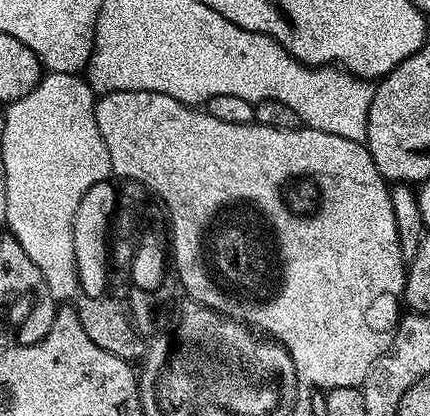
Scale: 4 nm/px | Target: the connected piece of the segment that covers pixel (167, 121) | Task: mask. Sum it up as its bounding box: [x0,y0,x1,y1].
[95,90,407,390]

